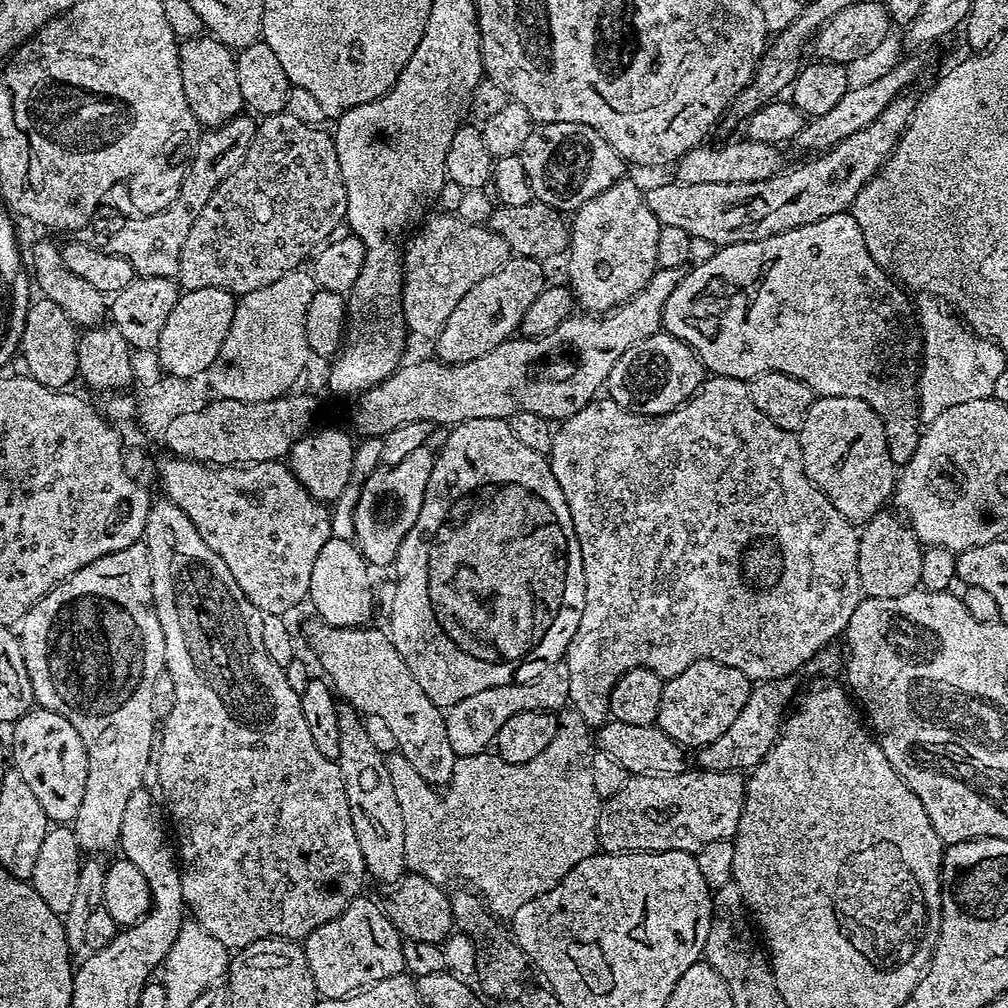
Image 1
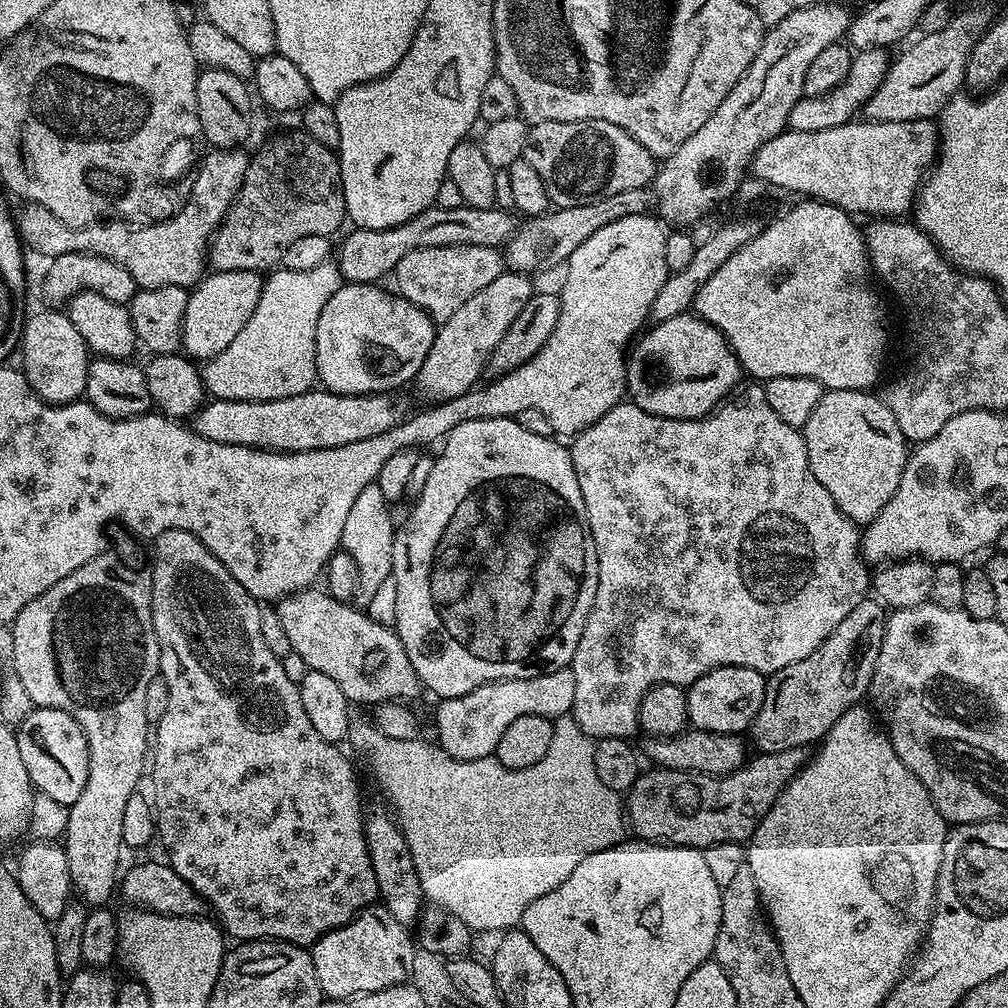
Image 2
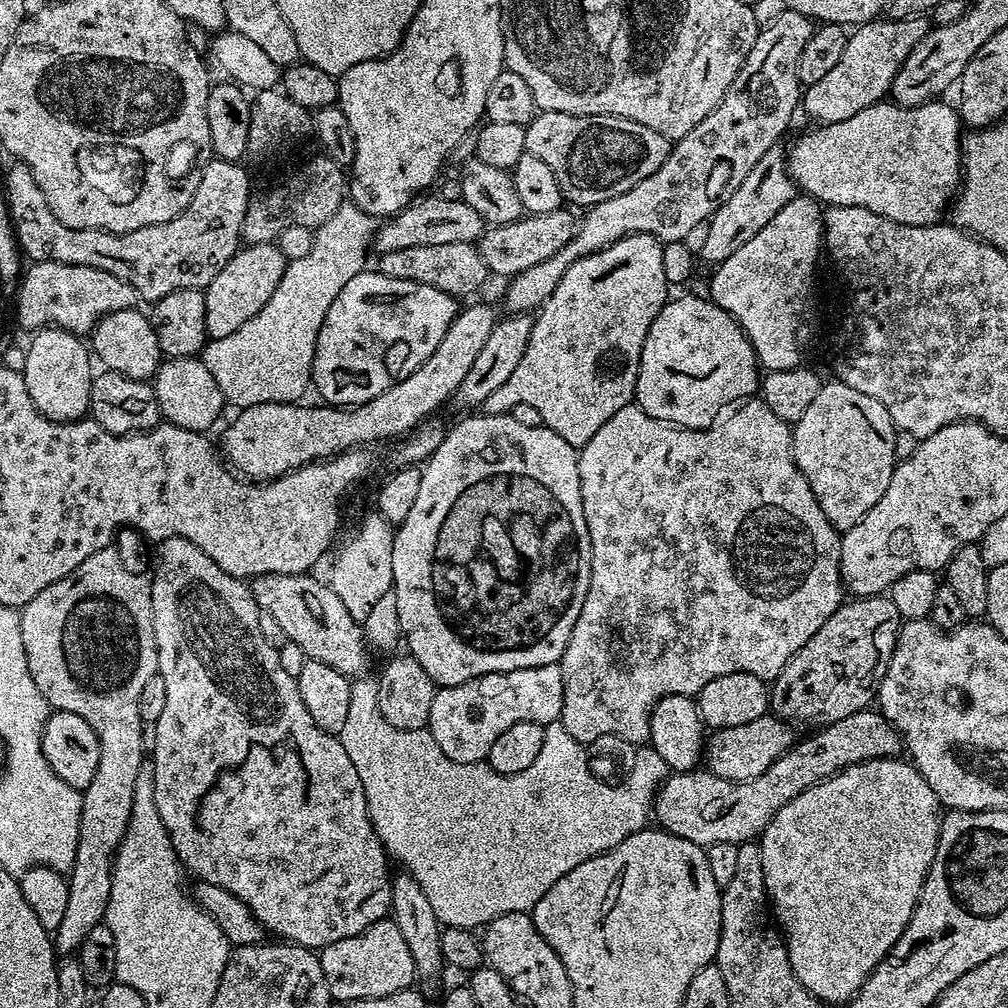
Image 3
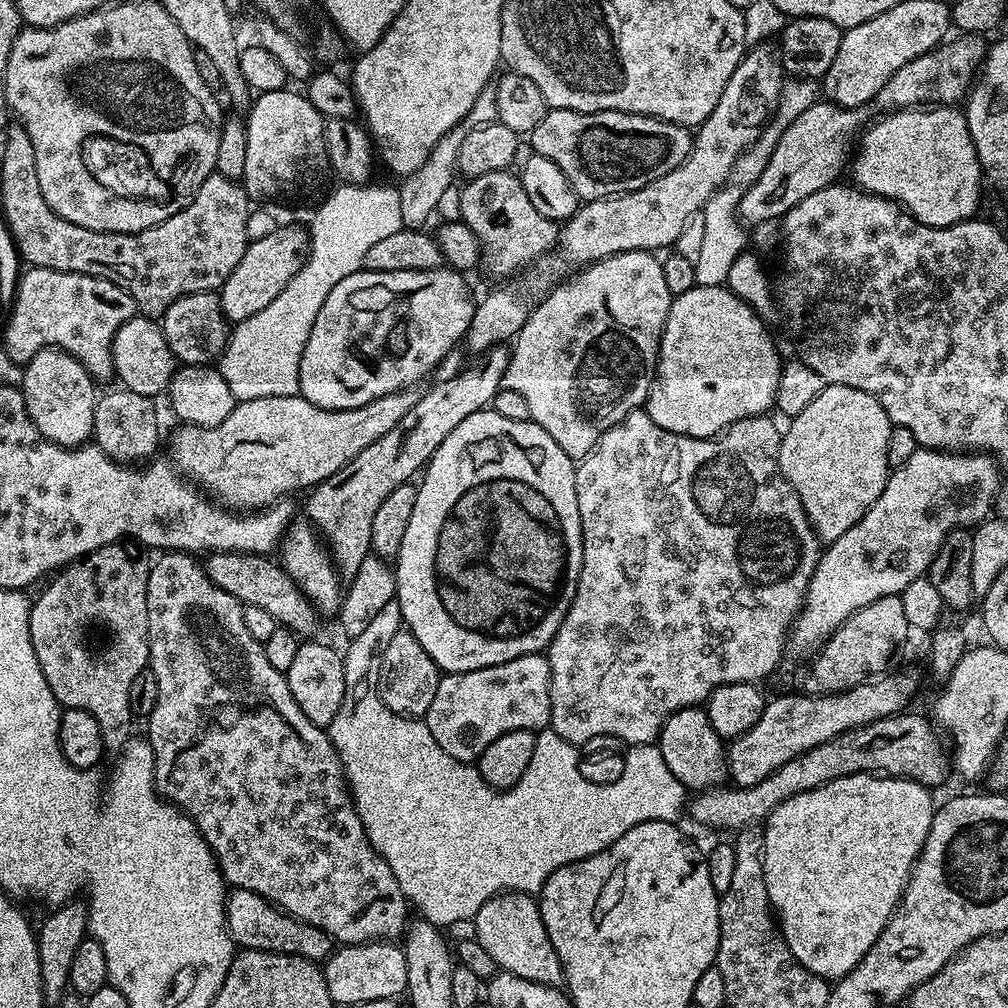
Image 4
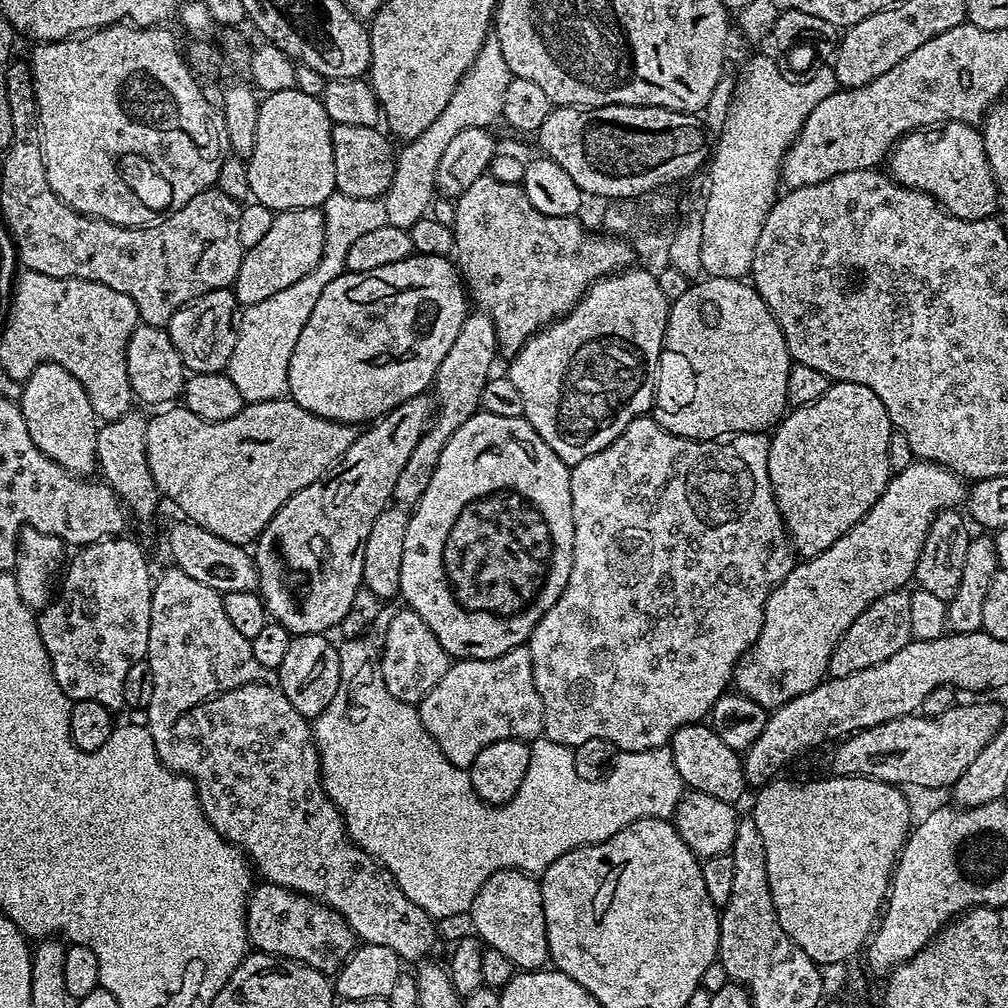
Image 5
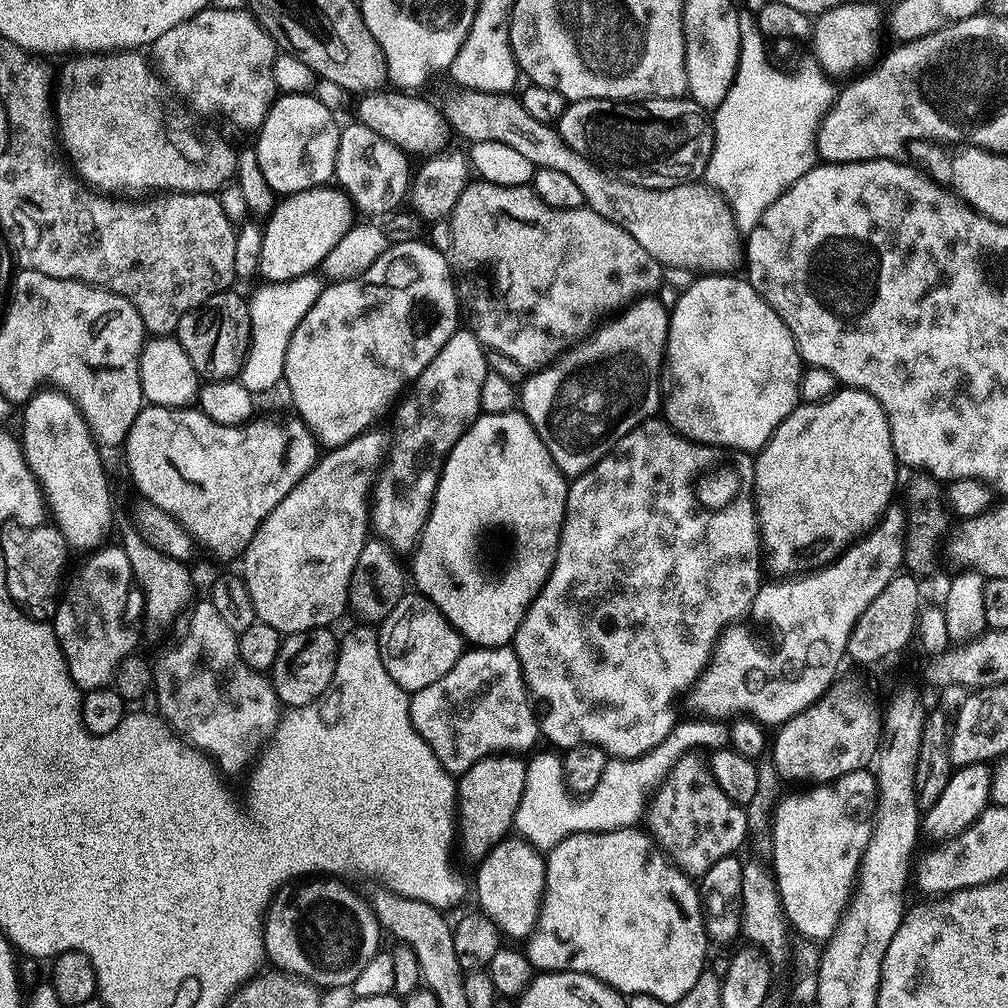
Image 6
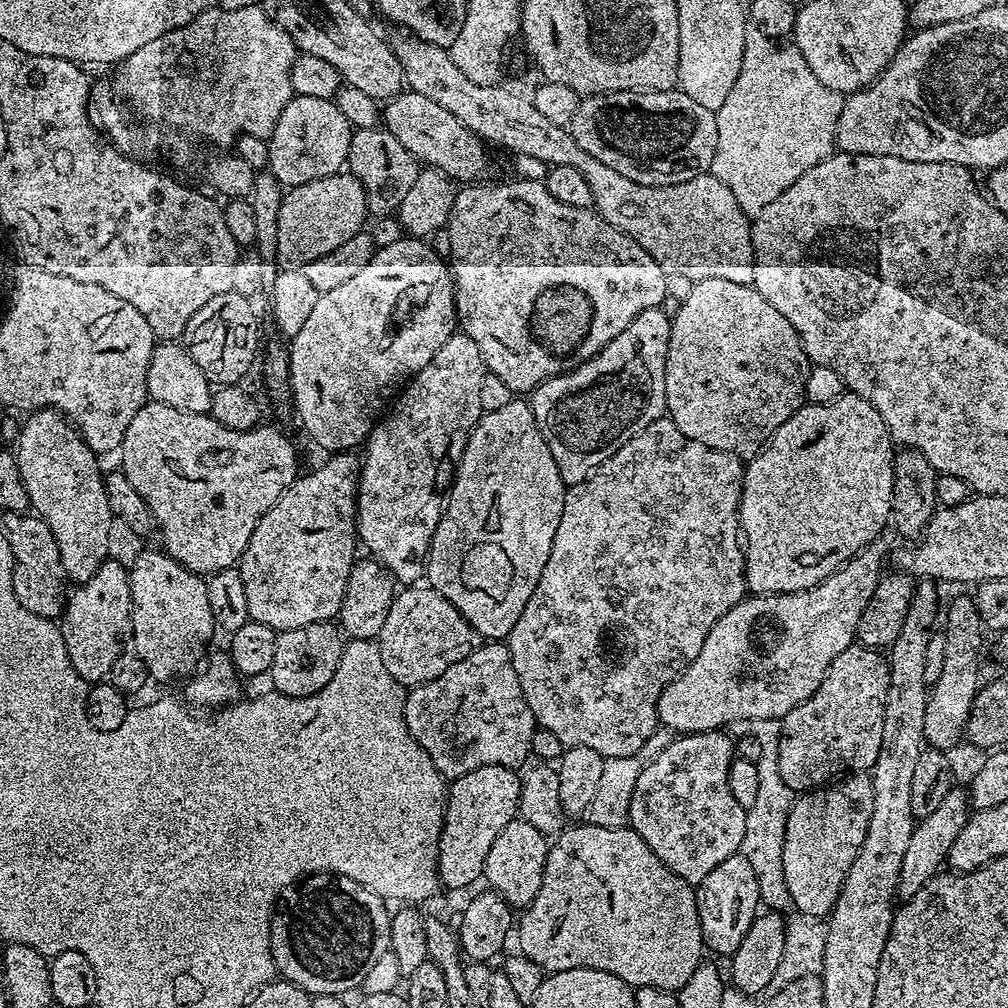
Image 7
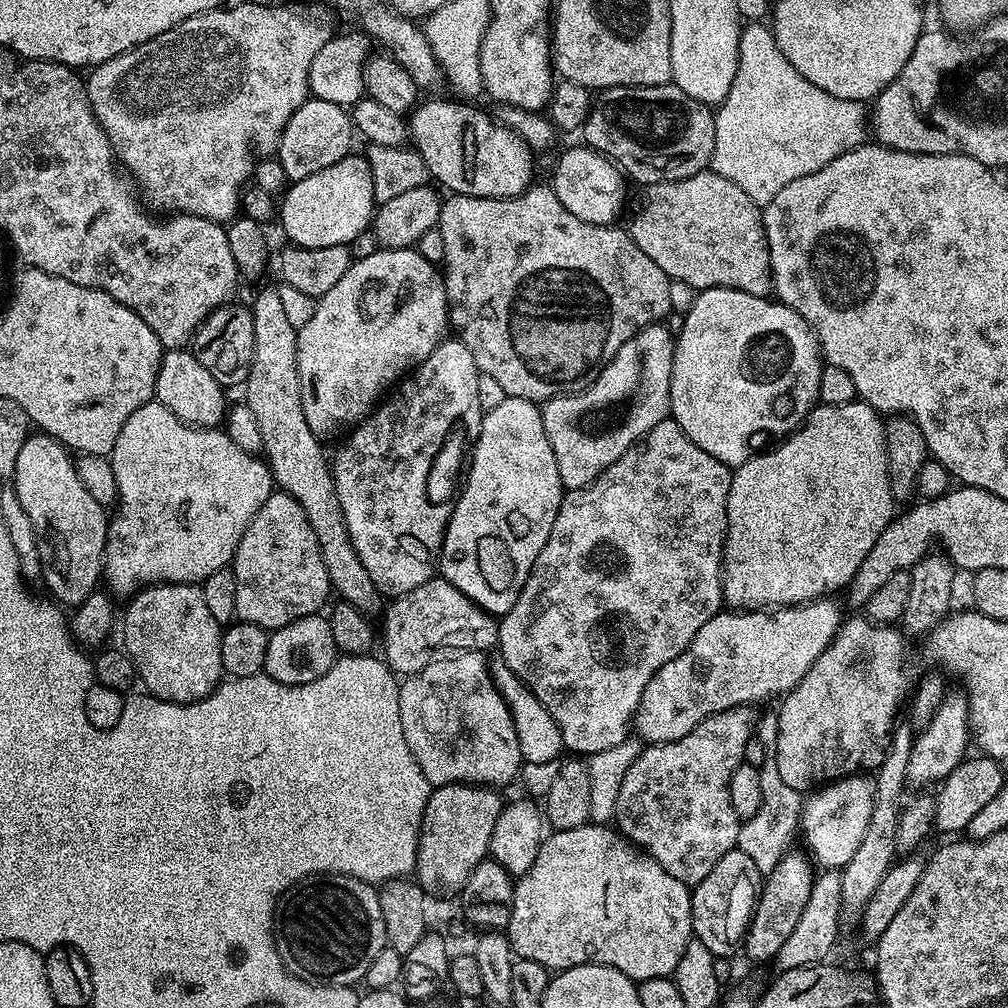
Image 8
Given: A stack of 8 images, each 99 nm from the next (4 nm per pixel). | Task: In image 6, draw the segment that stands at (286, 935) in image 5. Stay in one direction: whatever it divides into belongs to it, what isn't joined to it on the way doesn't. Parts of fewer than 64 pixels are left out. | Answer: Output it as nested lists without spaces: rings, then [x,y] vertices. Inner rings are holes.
[[[308,878],[303,882],[289,882],[272,897],[272,901],[268,904],[268,909],[264,914],[263,931],[264,931],[264,954],[269,961],[273,960],[275,967],[281,972],[286,972],[294,976],[299,976],[321,989],[327,988],[348,988],[354,982],[354,978],[358,978],[358,970],[362,970],[362,966],[366,966],[366,962],[370,962],[370,958],[374,958],[376,953],[381,951],[380,936],[382,937],[382,929],[377,923],[375,915],[371,909],[364,905],[342,884],[339,884],[336,878]]]

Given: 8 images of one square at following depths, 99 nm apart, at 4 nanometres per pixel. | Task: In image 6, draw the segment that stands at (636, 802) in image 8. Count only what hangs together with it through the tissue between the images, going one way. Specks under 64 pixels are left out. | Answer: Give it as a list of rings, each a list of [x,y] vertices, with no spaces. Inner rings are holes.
[[[689,754],[681,758],[668,772],[656,790],[646,809],[647,831],[655,838],[661,849],[664,849],[677,867],[687,872],[693,878],[702,878],[714,862],[722,862],[722,858],[739,853],[740,843],[744,840],[750,828],[748,813],[741,805],[735,804],[714,782],[709,767],[700,762],[696,754]]]

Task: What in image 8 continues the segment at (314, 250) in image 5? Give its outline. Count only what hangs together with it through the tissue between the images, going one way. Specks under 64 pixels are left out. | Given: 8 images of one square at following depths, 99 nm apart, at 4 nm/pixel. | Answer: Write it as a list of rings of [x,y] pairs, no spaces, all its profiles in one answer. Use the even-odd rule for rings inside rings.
[[[347,154],[340,161],[309,177],[289,183],[282,199],[278,204],[278,224],[284,227],[284,232],[289,236],[291,243],[298,248],[325,248],[326,246],[338,246],[349,244],[358,234],[369,231],[377,207],[374,198],[374,186],[370,178],[367,159],[363,155],[354,156]]]

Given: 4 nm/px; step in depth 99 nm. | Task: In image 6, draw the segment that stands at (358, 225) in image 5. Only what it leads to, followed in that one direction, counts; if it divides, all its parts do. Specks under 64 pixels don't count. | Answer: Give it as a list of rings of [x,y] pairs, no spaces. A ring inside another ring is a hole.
[[[316,274],[299,276],[277,284],[264,282],[261,285],[248,300],[252,336],[248,340],[248,355],[245,356],[244,365],[238,373],[240,383],[254,394],[268,392],[276,383],[279,385],[283,381],[286,350],[290,346],[290,338],[294,330],[298,330],[298,322],[306,318],[310,306],[318,302],[321,292],[326,287],[325,281]]]

